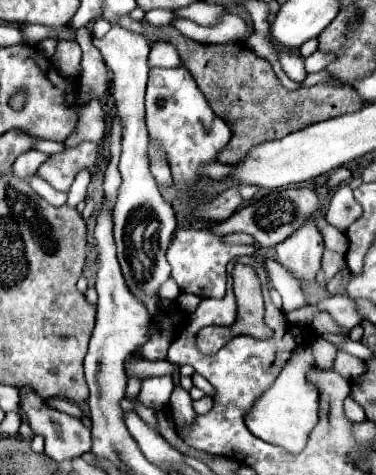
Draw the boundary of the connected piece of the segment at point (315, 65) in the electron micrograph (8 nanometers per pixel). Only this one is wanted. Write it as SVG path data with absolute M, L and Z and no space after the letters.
M316 50L312 56L304 58L304 64L306 64L306 72L308 72L308 74L312 74L312 72L322 72L330 62L332 62L332 56L328 56L328 54L320 52L320 50Z

